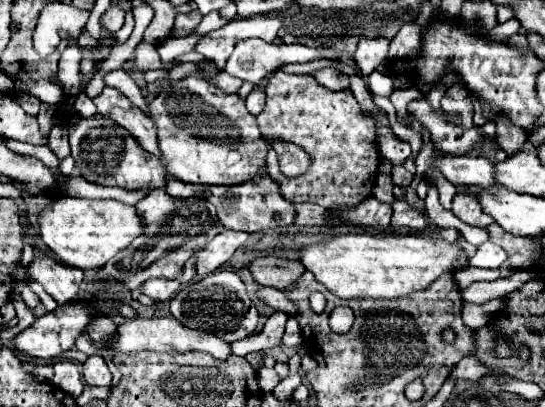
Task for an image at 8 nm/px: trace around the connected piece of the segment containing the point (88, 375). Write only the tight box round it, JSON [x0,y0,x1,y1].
[83,355,111,387]

